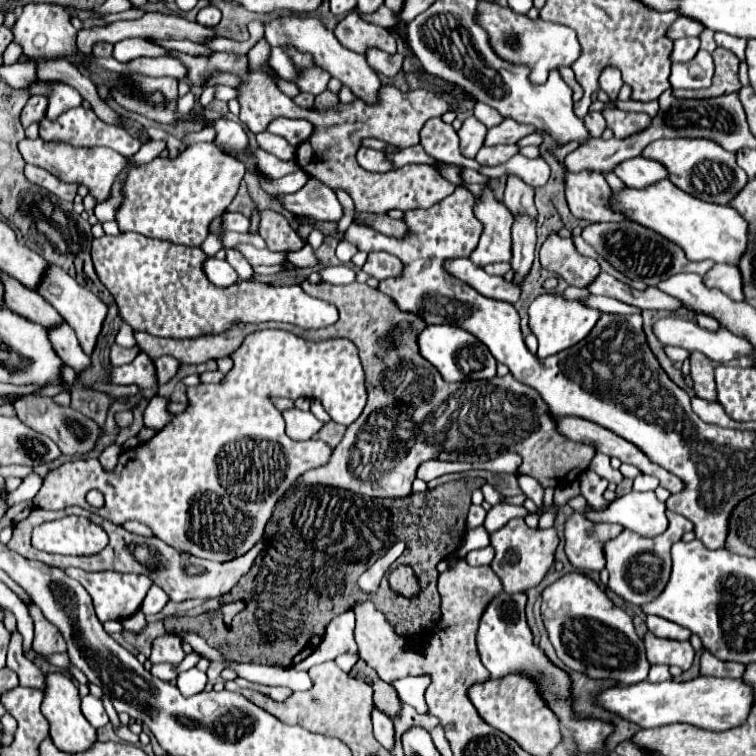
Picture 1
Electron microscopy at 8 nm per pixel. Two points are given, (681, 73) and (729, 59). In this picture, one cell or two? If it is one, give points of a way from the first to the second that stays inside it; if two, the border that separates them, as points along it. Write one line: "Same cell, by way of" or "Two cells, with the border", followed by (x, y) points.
Two cells, with the border (672, 89), (699, 90), (710, 87), (711, 83), (713, 82), (712, 78), (715, 72), (715, 64), (711, 54)

